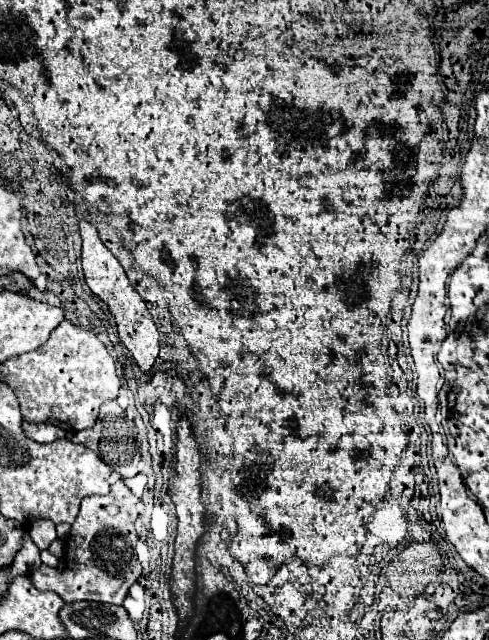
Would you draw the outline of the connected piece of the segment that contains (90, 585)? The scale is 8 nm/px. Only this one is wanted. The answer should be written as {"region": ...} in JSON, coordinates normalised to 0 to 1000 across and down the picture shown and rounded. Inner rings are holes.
{"region":[[[237,752],[221,773],[213,777],[176,777],[168,783],[155,814],[135,839],[131,861],[131,892],[106,892],[106,886],[78,886],[65,895],[65,911],[82,923],[110,923],[131,939],[200,939],[200,942],[233,942],[249,945],[262,920],[278,911],[290,895],[290,883],[278,870],[278,827],[274,814],[282,808],[278,798],[282,777],[254,758],[254,752]],[[192,823],[217,823],[217,830],[196,830]]]}

